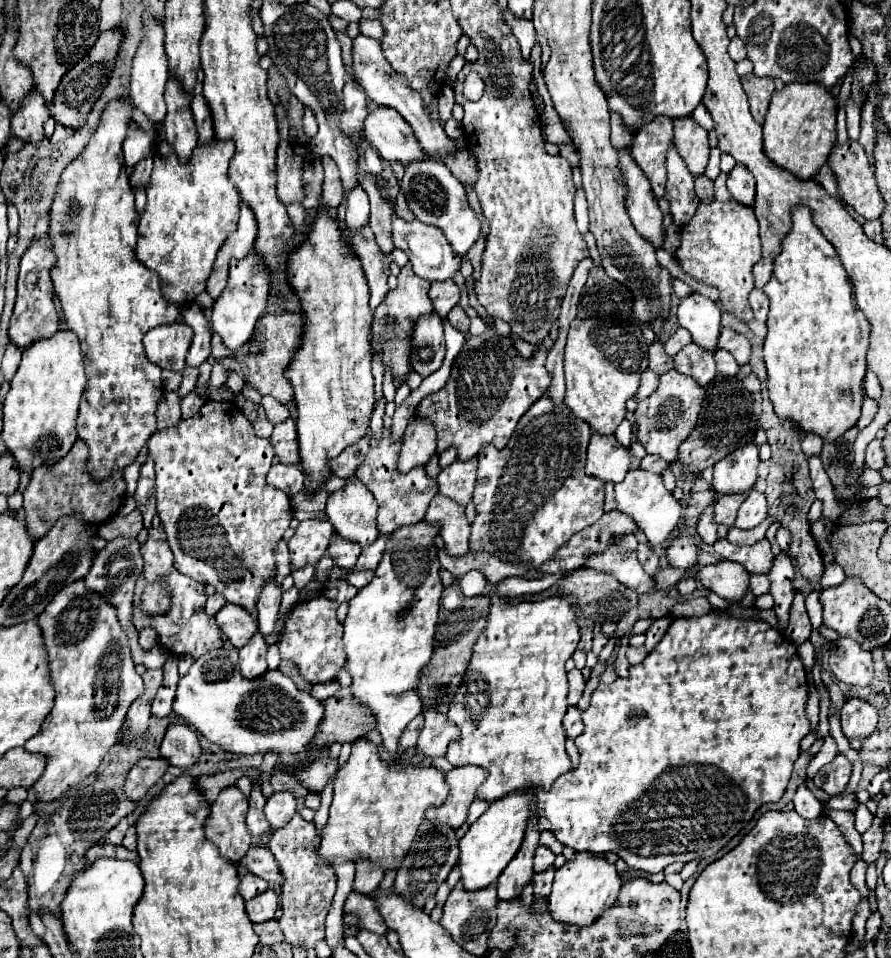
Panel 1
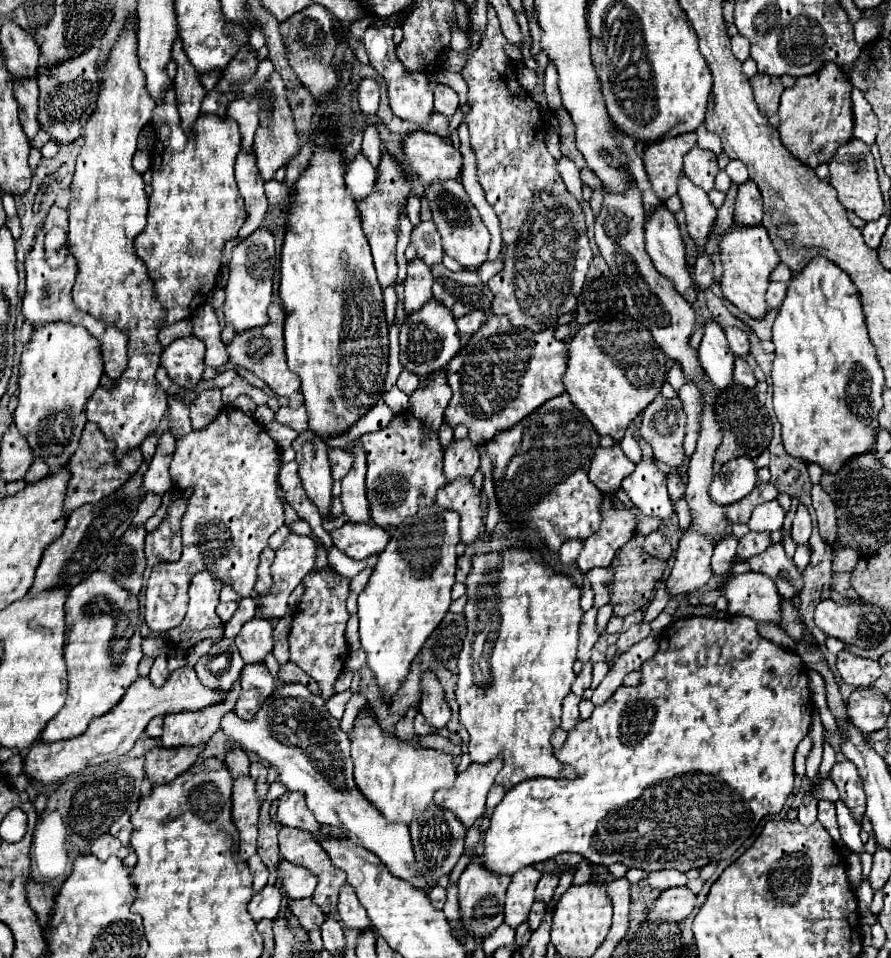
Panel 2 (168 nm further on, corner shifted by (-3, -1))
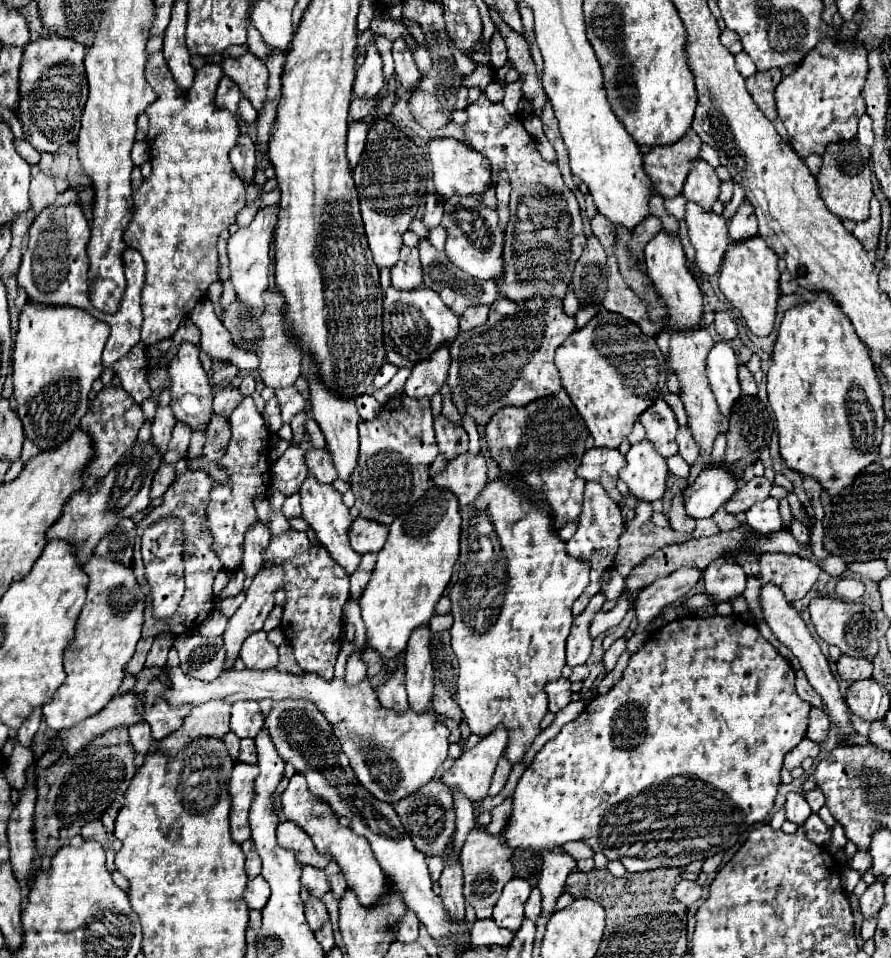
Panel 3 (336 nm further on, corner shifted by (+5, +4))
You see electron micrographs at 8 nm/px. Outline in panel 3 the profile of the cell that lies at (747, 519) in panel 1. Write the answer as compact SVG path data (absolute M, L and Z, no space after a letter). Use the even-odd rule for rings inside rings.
M767 498L763 502L753 504L747 510L747 524L757 532L777 532L783 528L779 514L779 500Z

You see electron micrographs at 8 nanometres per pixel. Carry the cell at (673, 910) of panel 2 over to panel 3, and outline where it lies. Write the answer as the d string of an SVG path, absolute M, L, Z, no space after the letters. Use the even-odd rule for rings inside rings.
M681 880L681 884L677 884L677 888L675 888L675 898L679 902L683 902L685 906L691 906L701 896L703 896L703 888L691 880Z

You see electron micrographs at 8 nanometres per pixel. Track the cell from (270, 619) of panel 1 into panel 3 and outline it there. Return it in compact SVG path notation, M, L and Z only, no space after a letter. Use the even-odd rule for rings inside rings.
M255 520L255 524L245 532L241 560L241 570L245 572L245 576L255 576L263 568L263 552L265 544L269 544L269 536L271 532L261 520Z

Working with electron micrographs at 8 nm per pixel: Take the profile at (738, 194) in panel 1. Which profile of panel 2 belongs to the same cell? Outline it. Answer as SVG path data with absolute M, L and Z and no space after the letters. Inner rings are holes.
M747 179L739 185L739 193L735 197L735 223L739 225L759 225L763 217L761 193L753 179Z

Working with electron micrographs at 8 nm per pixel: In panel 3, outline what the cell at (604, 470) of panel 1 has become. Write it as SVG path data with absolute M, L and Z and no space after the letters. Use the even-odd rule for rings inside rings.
M591 448L585 452L577 476L585 478L587 482L599 482L609 494L613 494L615 502L621 500L615 484L619 480L619 472L625 468L625 456L613 448Z

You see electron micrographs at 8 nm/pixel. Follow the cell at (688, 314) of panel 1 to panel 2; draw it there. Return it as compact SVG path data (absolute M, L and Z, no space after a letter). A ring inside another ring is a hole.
M705 319L701 327L703 327L703 339L699 345L699 363L705 369L711 383L725 389L733 383L731 373L735 355L727 347L723 327L717 323L717 319Z

